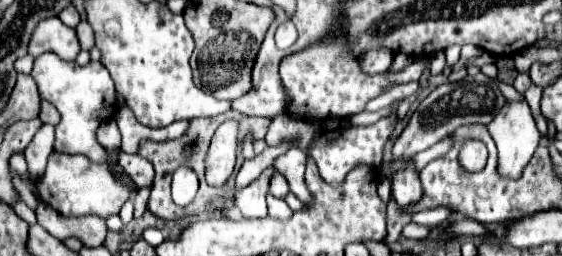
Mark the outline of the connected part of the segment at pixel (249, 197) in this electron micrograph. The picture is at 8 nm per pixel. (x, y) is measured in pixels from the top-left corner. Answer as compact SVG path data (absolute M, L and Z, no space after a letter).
M267 167L255 181L235 193L235 205L243 217L267 217L265 195L269 191L269 181L275 173L275 167Z

